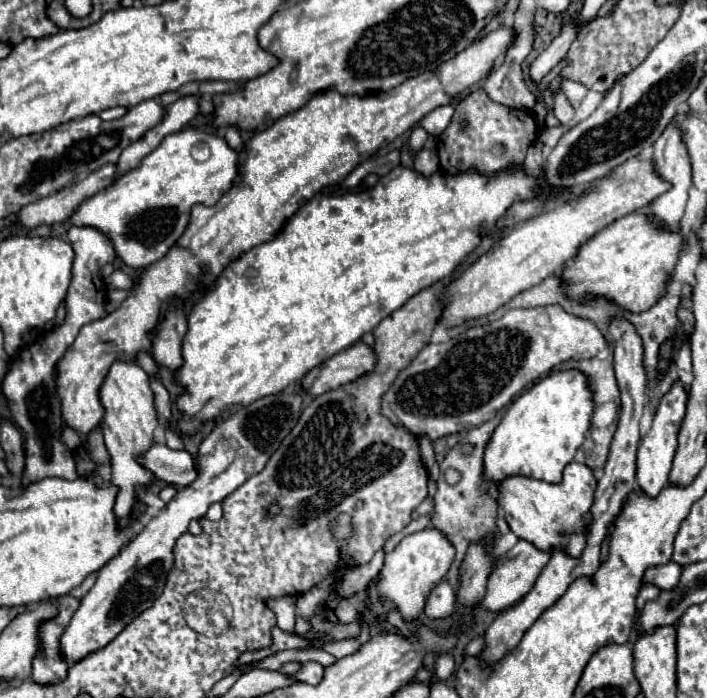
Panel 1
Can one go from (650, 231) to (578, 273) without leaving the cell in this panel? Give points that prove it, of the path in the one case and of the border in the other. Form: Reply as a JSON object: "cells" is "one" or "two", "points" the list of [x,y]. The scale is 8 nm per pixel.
{"cells":"one","points":[[649,231],[633,253]]}

